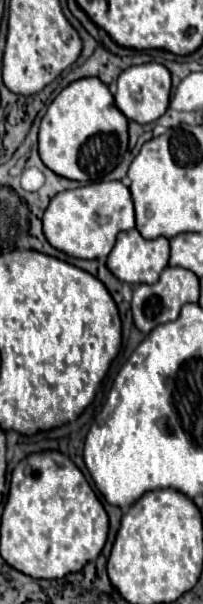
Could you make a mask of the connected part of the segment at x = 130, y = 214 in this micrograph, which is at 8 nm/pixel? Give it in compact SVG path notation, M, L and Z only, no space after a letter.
M95 182L53 196L43 214L43 232L49 244L73 258L107 258L117 234L135 226L135 210L129 188L119 182Z

